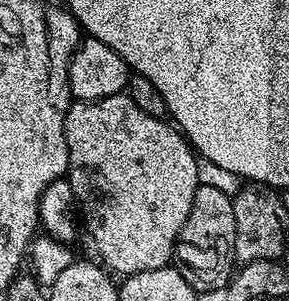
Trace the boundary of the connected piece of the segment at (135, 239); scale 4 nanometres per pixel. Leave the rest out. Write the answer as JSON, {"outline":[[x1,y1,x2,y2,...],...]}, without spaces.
{"outline":[[127,94,103,98,102,100,79,100,70,103,65,115,65,137,67,138,67,150,69,151,69,171,67,179,76,207,79,209,80,219,83,221,83,228,89,231,89,236,93,239,93,244,97,247,100,263,104,265,110,273,118,274,122,277,134,276,143,270,159,270,170,267,177,250,177,239,183,230,183,222,187,222,187,214,191,214,191,202,195,198,195,190,199,183,197,177,198,157,189,145,188,140,181,135,180,131,168,119,143,114,139,106]]}

